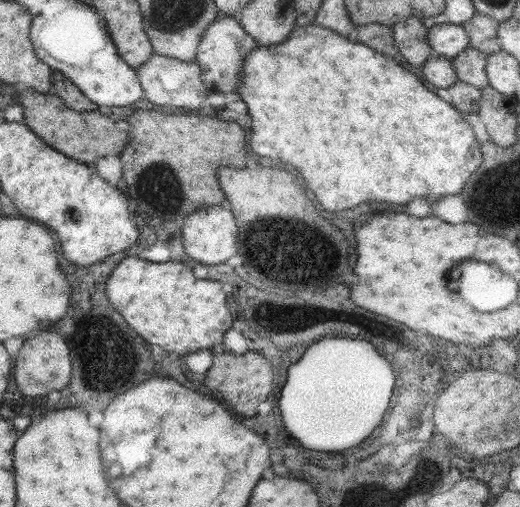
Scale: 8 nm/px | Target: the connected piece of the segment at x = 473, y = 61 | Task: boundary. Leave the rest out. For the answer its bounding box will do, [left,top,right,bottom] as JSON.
[451,47,488,89]

